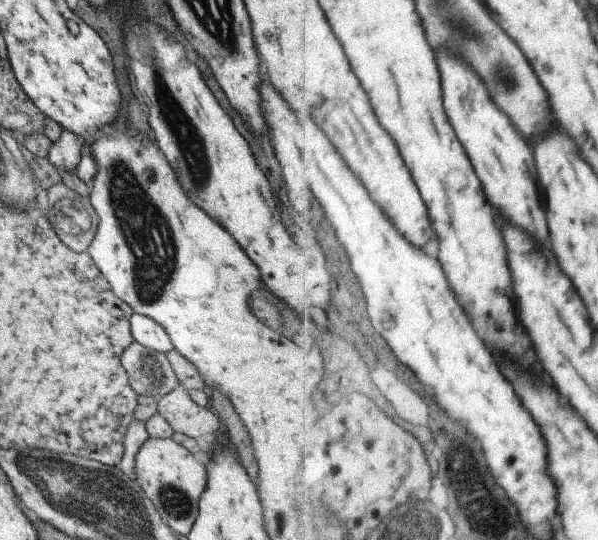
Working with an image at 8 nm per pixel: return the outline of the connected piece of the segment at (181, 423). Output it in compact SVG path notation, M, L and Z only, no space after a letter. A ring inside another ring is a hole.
M181 385L157 398L157 404L158 413L167 420L174 432L181 432L189 438L213 434L221 428L222 423L225 424L211 405L211 398L205 407L201 407L193 402Z

